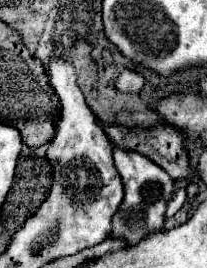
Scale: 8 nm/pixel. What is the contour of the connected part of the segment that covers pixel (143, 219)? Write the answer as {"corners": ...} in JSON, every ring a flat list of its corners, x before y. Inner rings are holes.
{"corners":[[115,148,113,150,113,158,115,158,115,166,121,174,123,186,125,186,125,196,123,202,117,210,117,214,113,216,113,236,117,238,125,238,125,246,135,246,137,242,141,242,141,238,159,232,163,228,165,222,165,210,167,204,173,196,173,180,171,176,157,166,155,162,151,162,149,158,131,152,131,150,123,150,123,148]]}

